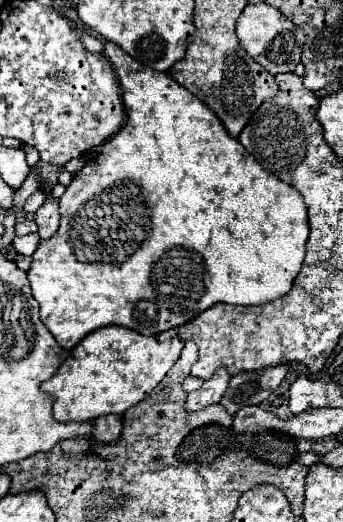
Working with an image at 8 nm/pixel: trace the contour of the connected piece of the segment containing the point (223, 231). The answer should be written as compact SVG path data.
M106 43L104 55L110 57L110 61L112 61L112 65L114 65L114 69L116 69L116 73L118 73L118 81L120 81L120 89L122 89L122 101L124 101L124 109L126 109L126 115L128 115L126 125L124 125L124 129L118 131L118 135L114 135L112 139L108 139L108 143L102 145L98 157L92 159L88 165L84 165L84 169L72 179L70 187L66 189L66 193L64 193L64 195L60 197L60 201L58 201L58 207L60 207L60 229L58 229L50 239L42 239L42 241L38 243L38 247L36 247L34 255L32 255L32 265L30 265L30 269L28 269L28 279L30 279L30 285L32 285L32 295L34 295L34 299L40 303L40 319L42 319L42 323L48 327L48 331L54 335L54 339L58 341L58 345L64 347L64 349L72 349L72 347L78 345L88 333L92 333L92 331L96 331L96 329L100 329L100 327L108 327L108 325L122 325L122 327L134 329L134 331L138 331L138 333L142 333L142 335L156 337L156 335L160 335L162 331L168 331L168 329L174 329L174 327L178 327L178 325L184 325L184 323L192 321L198 313L210 309L210 307L216 305L216 303L230 303L230 305L244 305L244 307L248 307L248 305L264 305L264 303L270 303L270 301L280 299L282 295L286 295L286 291L292 289L292 283L294 283L296 275L300 273L300 267L302 267L302 261L304 261L304 253L306 253L304 247L306 247L308 233L310 233L310 227L308 227L308 211L306 211L306 207L304 207L304 203L302 203L302 195L298 195L298 191L294 191L290 185L282 183L280 179L274 179L274 175L268 175L268 171L264 171L262 167L258 167L256 159L254 159L252 155L246 155L246 149L238 143L238 139L232 139L232 137L226 133L226 129L222 127L222 123L218 123L218 117L216 117L204 103L200 103L198 99L194 99L194 95L190 95L190 91L186 91L182 85L174 83L174 81L170 79L170 75L160 73L160 71L154 71L154 69L150 69L150 67L138 63L138 61L132 59L128 53L124 53L116 43Z

